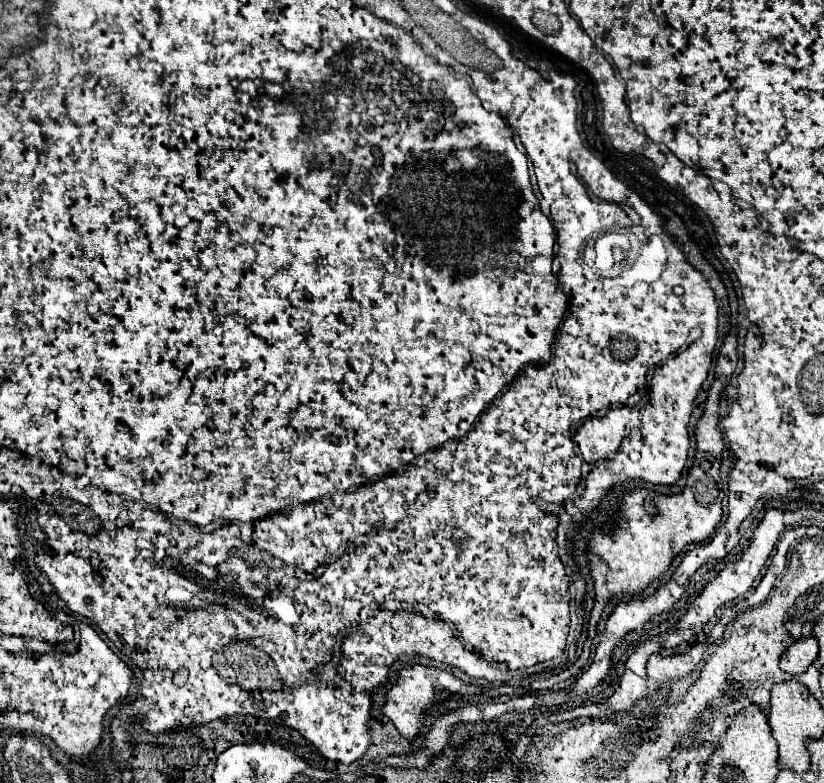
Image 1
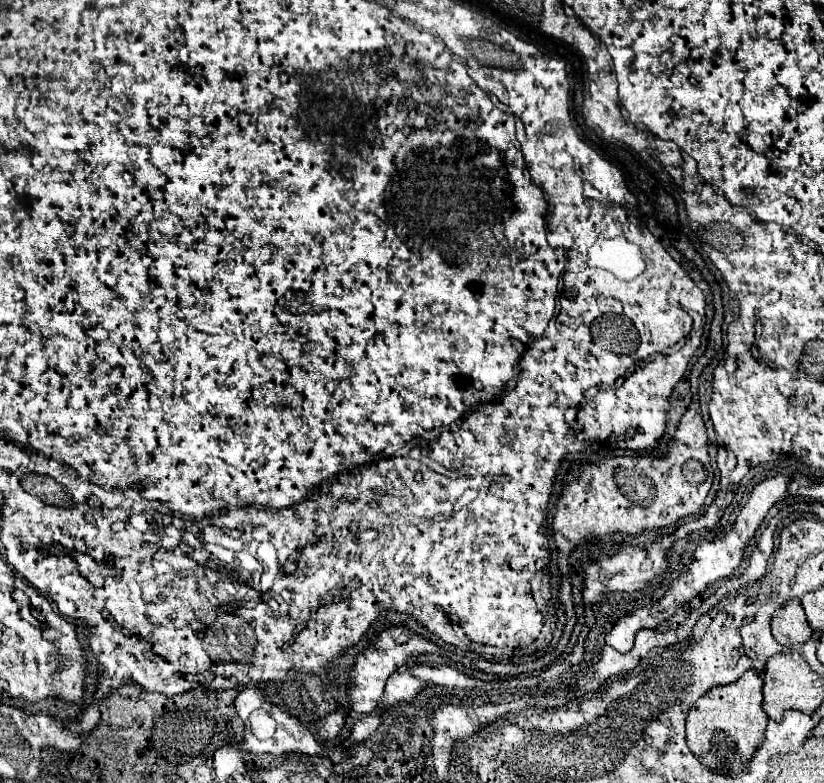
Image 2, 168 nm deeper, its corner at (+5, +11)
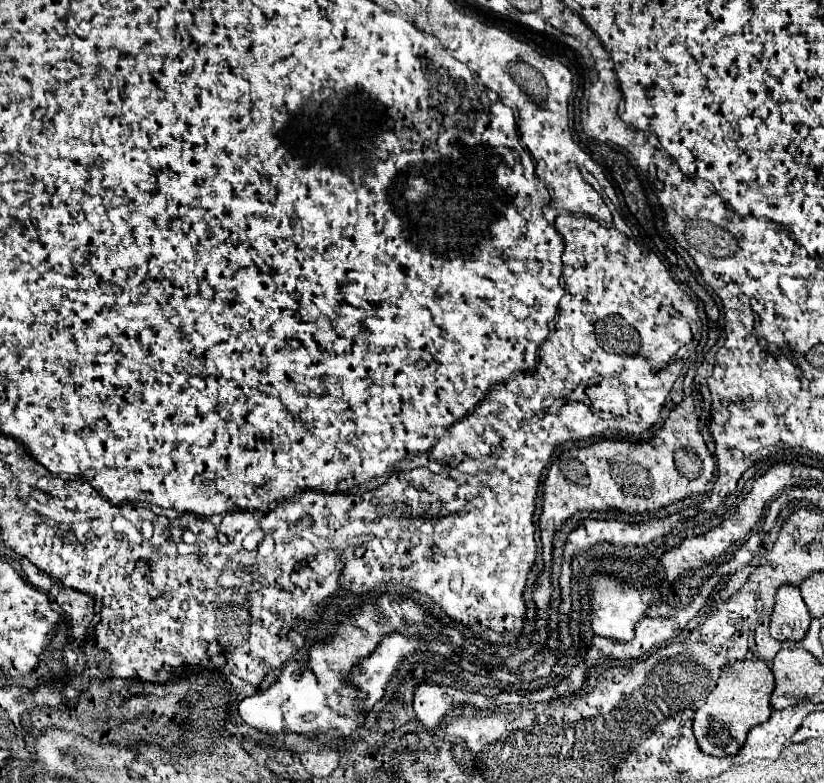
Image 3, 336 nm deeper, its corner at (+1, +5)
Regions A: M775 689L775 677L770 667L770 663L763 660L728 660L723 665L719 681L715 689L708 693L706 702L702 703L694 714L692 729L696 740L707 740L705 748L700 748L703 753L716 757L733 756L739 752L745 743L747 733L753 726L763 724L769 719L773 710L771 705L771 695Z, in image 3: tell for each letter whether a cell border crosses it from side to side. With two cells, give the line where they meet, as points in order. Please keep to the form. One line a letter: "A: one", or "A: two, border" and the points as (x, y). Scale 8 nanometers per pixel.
A: one

